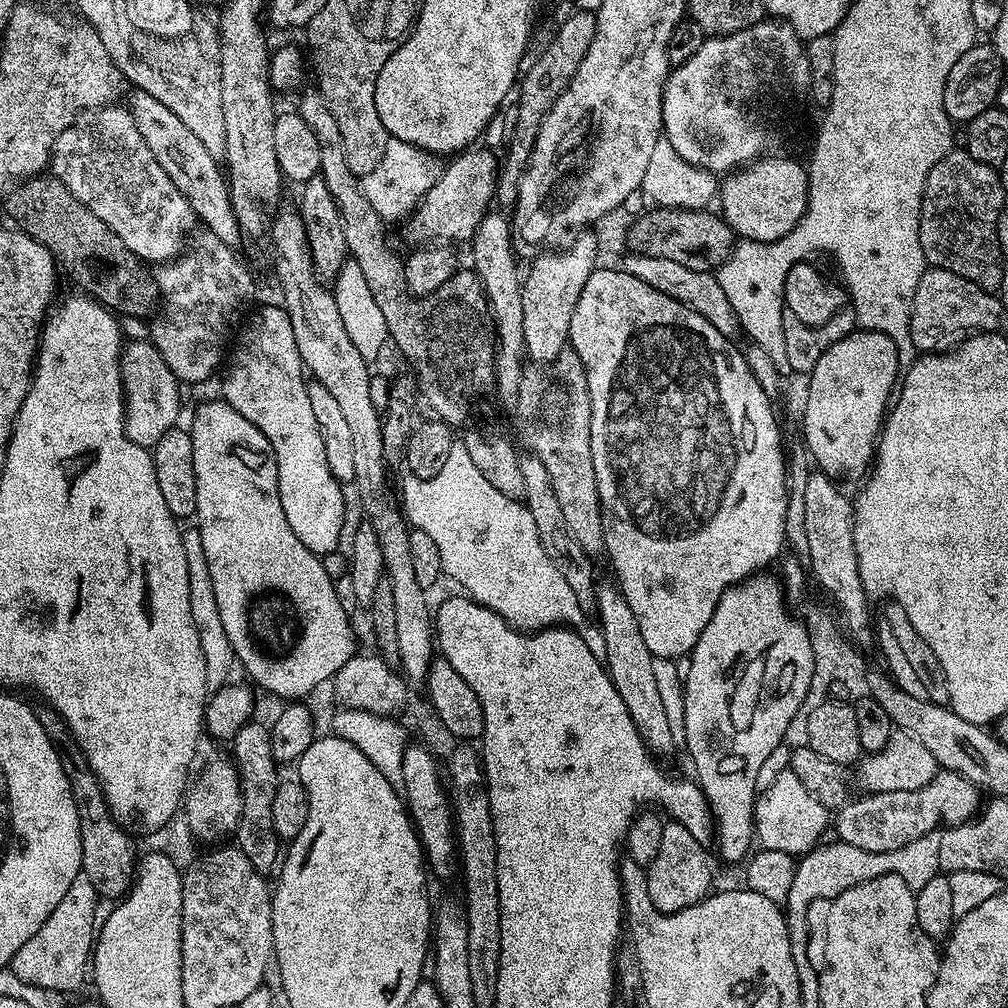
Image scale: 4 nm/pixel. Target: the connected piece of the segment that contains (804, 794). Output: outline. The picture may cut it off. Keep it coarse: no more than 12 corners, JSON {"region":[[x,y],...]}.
{"region":[[798,774],[755,799],[755,839],[796,858],[821,843],[829,809]]}

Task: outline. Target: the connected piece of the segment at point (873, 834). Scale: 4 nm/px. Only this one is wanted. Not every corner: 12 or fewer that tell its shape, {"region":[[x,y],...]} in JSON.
{"region":[[937,771],[911,792],[869,792],[834,816],[835,839],[898,850],[981,811],[981,789]]}

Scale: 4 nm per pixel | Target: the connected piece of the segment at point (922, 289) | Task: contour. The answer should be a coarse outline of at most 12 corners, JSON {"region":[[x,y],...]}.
{"region":[[929,267],[914,290],[910,338],[939,340],[995,332],[996,292]]}

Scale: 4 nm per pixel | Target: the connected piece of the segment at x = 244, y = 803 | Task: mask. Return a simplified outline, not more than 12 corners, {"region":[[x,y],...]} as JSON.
{"region":[[265,725],[230,741],[240,777],[234,844],[256,872],[282,856],[270,814],[278,763]]}

